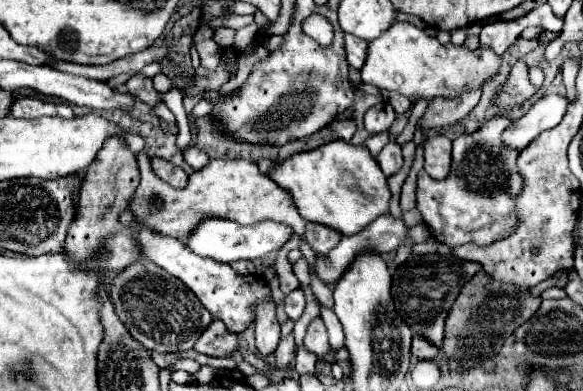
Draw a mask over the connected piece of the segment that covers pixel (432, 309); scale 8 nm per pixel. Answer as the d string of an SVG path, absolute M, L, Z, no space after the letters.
M439 253L413 257L399 267L391 267L393 303L401 319L411 327L411 333L425 337L431 345L441 349L445 337L447 313L453 301L457 299L459 291L463 289L463 283L467 283L477 271L481 271L479 263L461 261L453 255L439 255Z

